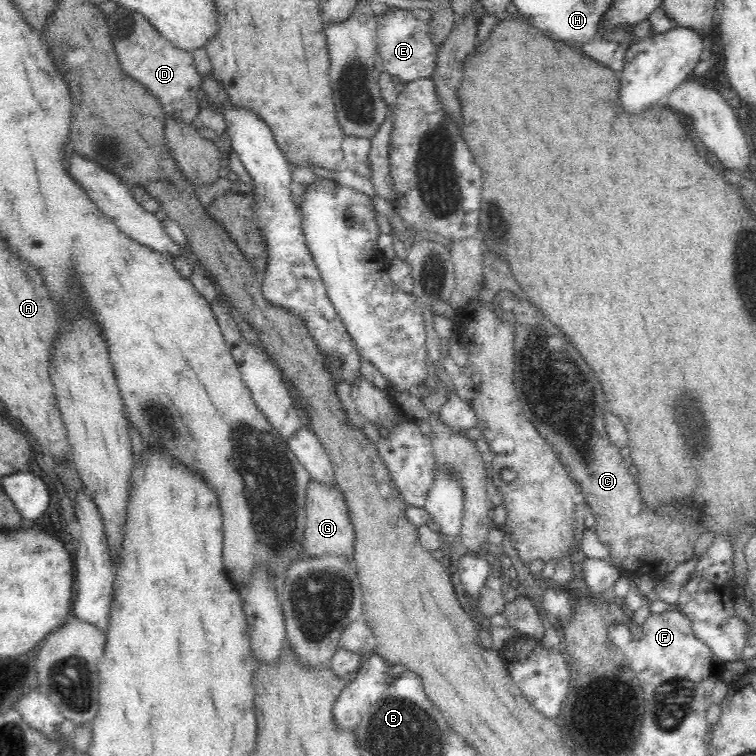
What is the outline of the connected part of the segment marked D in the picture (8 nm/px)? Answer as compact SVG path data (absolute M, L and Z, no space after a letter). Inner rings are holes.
M122 5L108 16L107 28L120 68L130 75L130 78L138 80L162 103L165 116L192 122L201 108L201 100L196 97L196 92L201 89L202 77L196 71L191 51L174 47L140 12Z

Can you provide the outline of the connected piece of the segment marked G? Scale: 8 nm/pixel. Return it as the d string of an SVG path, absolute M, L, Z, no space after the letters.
M310 479L306 490L306 528L303 534L304 555L321 557L322 555L346 555L352 563L355 532L351 523L344 494L337 483L324 485Z

